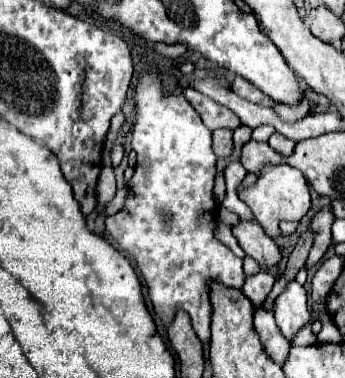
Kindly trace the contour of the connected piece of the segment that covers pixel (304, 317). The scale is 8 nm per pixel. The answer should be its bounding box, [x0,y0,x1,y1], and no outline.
[273,281,311,339]

